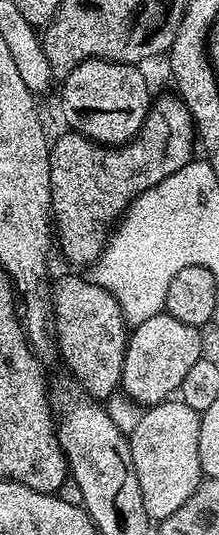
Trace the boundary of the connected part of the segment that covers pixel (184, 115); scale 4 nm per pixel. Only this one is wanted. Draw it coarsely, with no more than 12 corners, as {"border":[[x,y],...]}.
{"border":[[156,99],[112,150],[49,147],[61,254],[92,267],[147,188],[194,161],[193,116]]}

